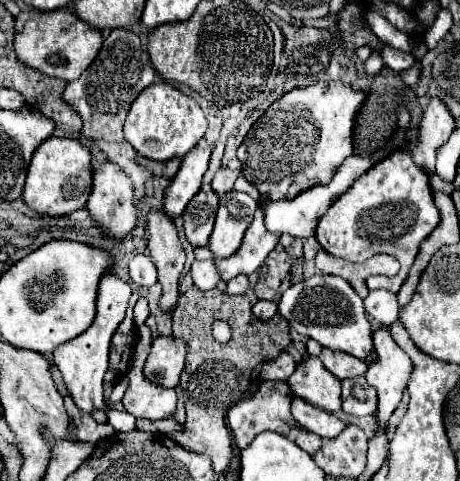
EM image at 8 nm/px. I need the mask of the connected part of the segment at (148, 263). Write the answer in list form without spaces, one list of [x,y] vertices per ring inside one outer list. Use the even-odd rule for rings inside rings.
[[[136,254],[130,260],[130,276],[140,286],[146,286],[146,288],[154,286],[158,274],[156,274],[156,266],[154,266],[152,258],[146,254]]]

